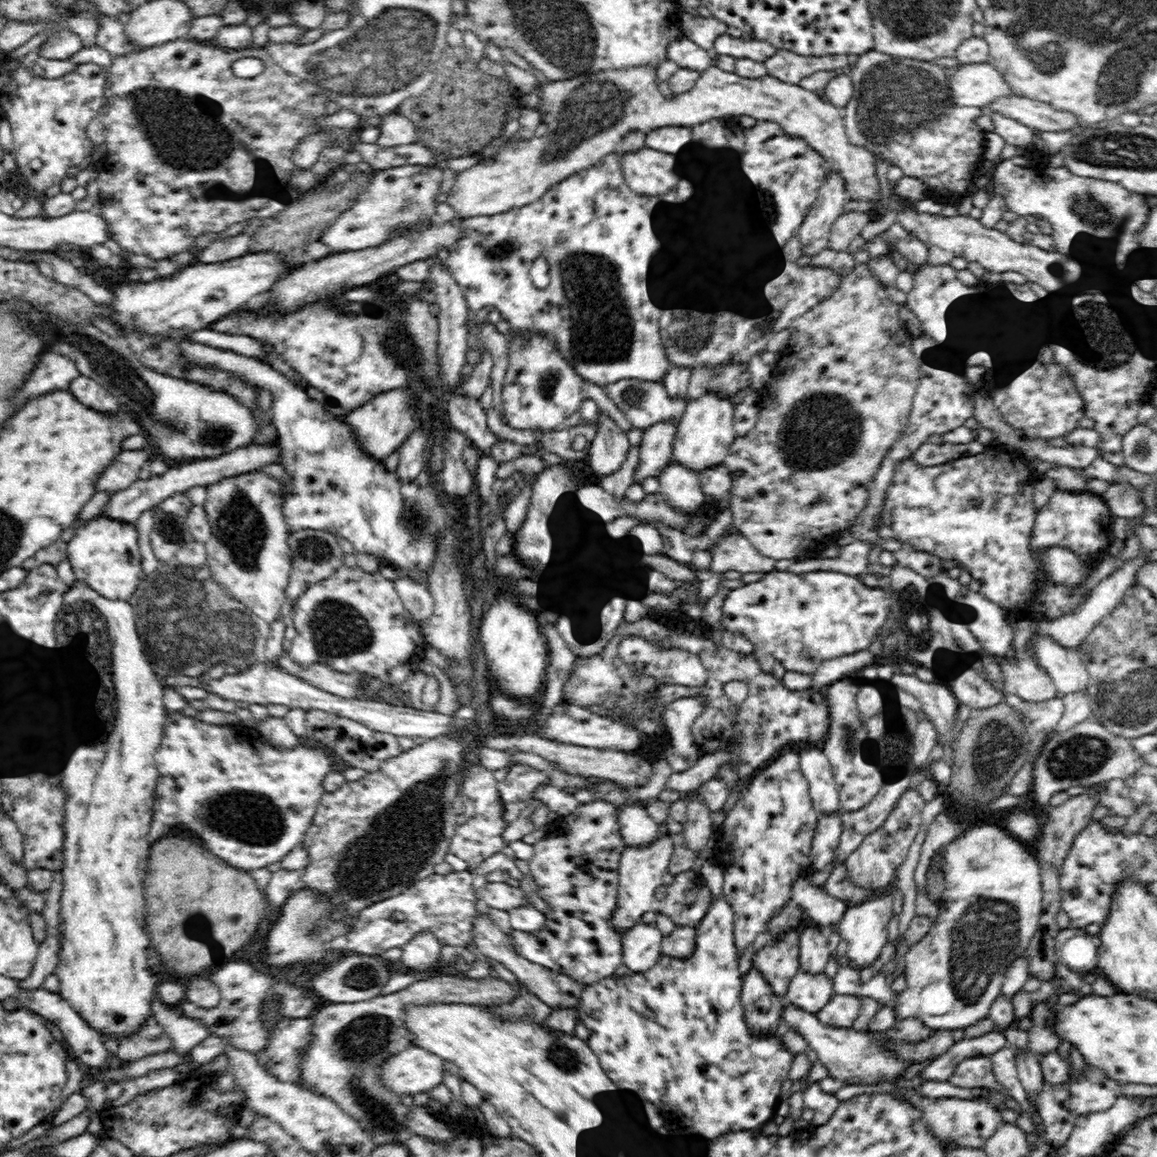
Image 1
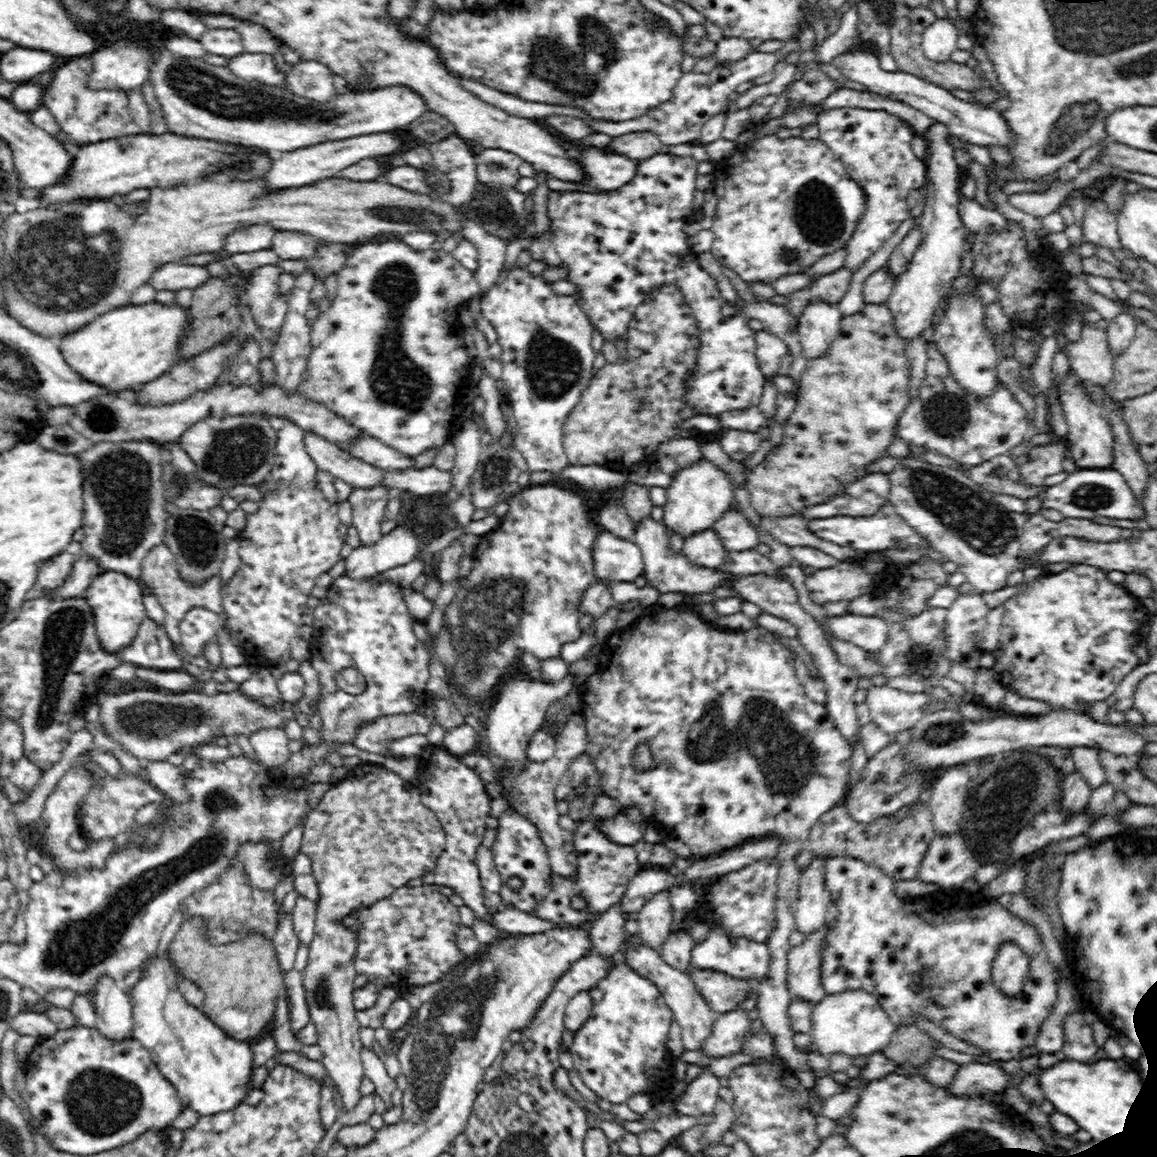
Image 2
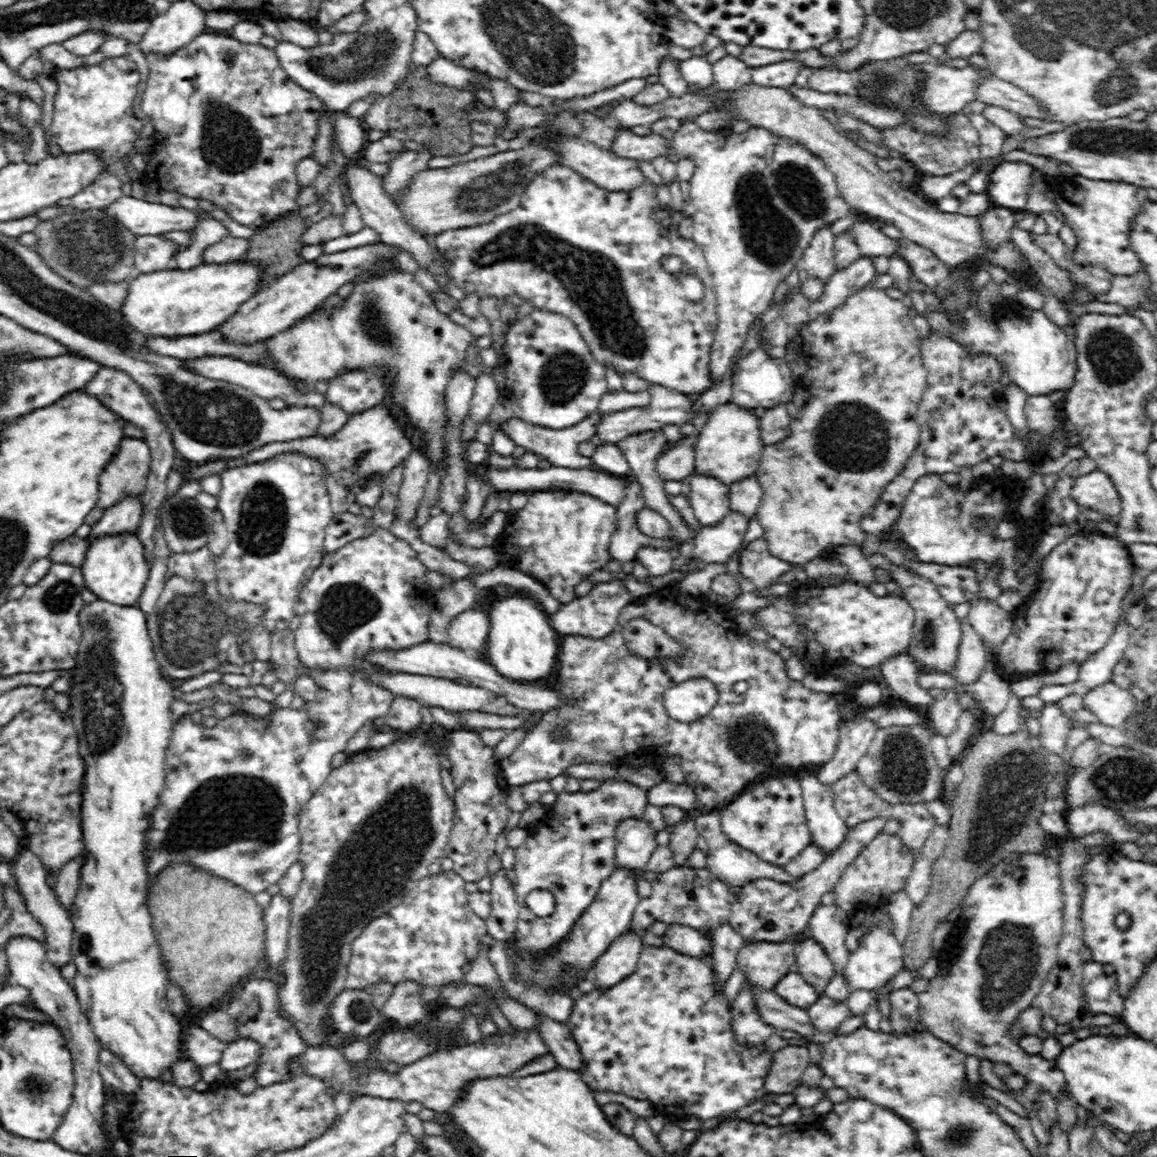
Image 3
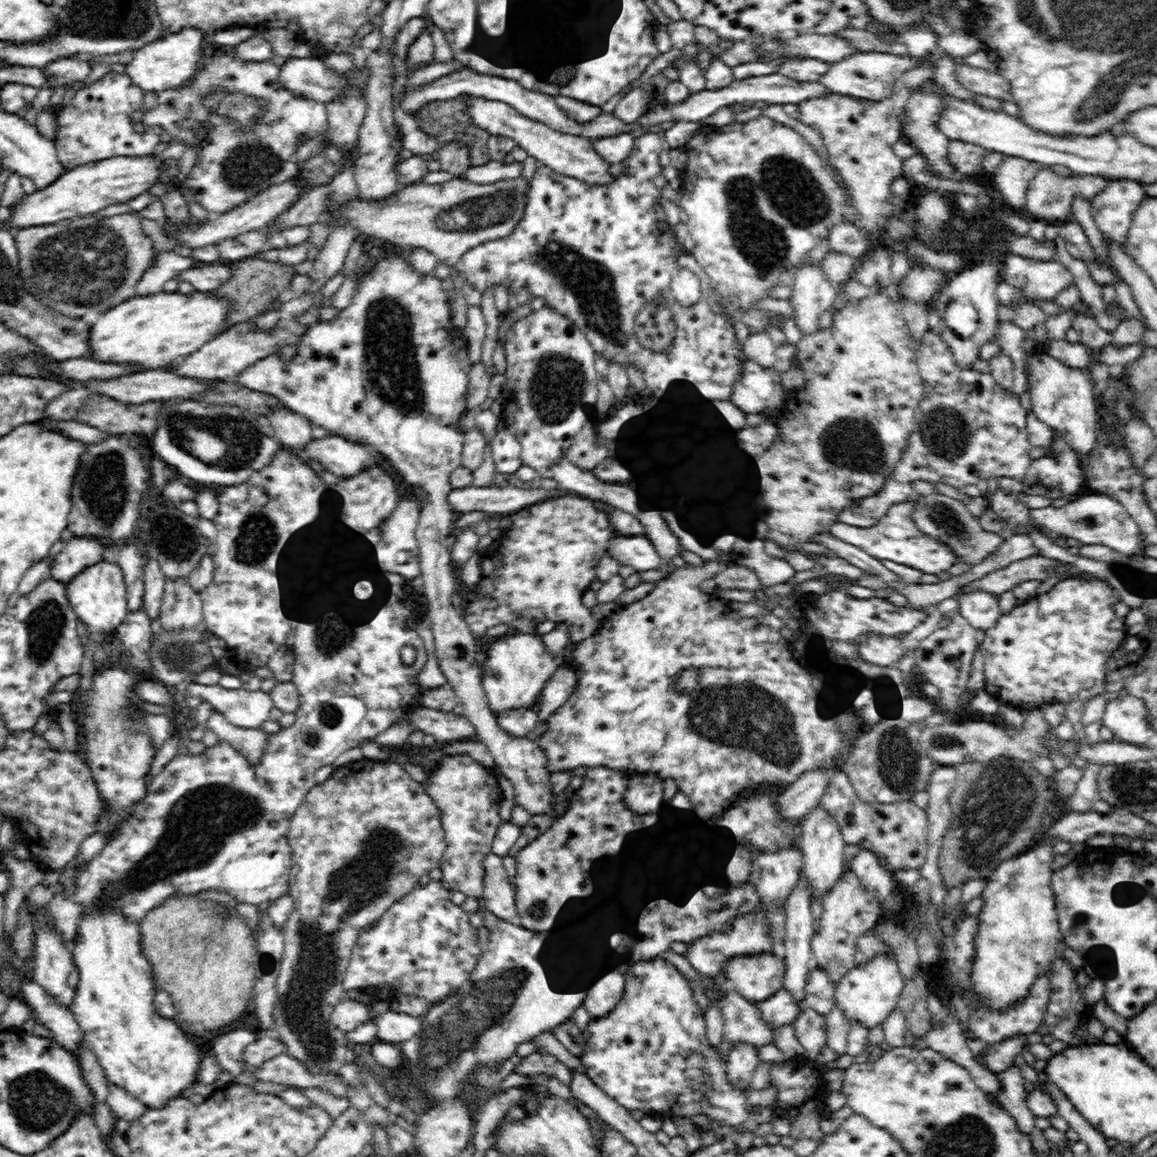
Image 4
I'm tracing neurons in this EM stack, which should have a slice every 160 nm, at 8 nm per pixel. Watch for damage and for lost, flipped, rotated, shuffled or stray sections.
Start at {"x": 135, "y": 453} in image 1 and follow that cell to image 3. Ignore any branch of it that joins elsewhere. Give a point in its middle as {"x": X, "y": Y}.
{"x": 127, "y": 475}

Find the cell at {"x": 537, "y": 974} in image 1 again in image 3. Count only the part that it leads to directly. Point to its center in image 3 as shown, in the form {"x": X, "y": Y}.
{"x": 558, "y": 1038}

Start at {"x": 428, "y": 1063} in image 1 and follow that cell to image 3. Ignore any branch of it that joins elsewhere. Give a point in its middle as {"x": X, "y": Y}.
{"x": 369, "y": 1125}

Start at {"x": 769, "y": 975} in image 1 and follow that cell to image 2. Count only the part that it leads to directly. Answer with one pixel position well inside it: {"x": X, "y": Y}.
{"x": 724, "y": 994}

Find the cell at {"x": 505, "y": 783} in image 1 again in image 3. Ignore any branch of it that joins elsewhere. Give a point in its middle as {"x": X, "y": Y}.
{"x": 617, "y": 717}

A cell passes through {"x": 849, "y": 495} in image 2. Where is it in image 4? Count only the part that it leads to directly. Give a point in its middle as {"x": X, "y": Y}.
{"x": 970, "y": 429}

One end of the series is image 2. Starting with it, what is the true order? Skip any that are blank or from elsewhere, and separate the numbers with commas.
2, 4, 3, 1

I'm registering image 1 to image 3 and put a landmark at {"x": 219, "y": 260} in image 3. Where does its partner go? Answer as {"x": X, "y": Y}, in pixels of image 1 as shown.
{"x": 194, "y": 272}

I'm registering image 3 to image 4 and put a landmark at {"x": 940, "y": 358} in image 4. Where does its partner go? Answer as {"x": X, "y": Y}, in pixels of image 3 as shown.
{"x": 934, "y": 343}

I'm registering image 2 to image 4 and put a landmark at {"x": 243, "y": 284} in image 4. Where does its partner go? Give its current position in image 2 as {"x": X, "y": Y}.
{"x": 236, "y": 275}

